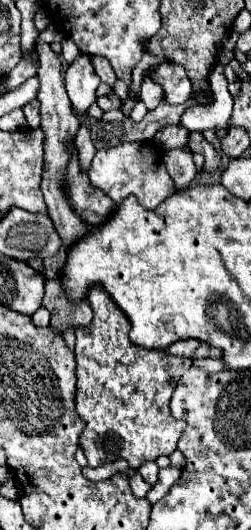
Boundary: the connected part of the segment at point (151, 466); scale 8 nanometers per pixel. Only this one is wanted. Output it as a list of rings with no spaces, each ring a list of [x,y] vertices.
[[[146,462],[146,464],[142,464],[140,468],[138,468],[138,472],[142,474],[142,478],[148,482],[148,484],[156,484],[156,480],[158,480],[158,464],[156,462]]]

